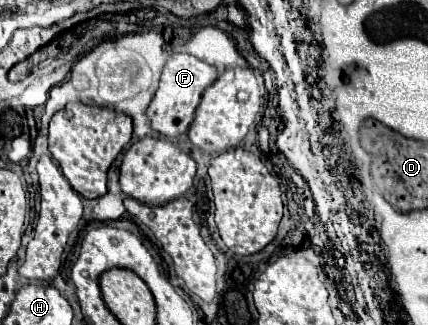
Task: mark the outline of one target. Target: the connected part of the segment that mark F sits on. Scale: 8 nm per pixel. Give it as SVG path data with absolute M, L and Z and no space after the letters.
M173 53L161 71L159 89L147 107L147 117L151 121L151 127L165 137L177 137L177 135L185 133L193 121L193 113L201 101L203 91L215 79L217 79L215 67L207 65L205 61L201 61L189 53Z

